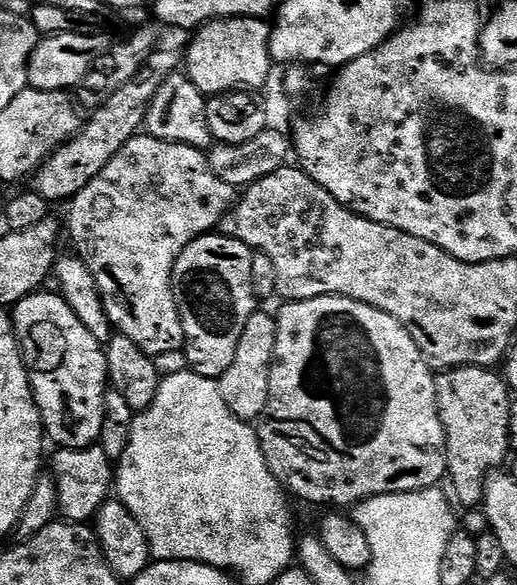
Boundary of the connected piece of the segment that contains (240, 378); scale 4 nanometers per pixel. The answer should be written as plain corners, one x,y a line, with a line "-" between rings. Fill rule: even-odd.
255,311
252,319
248,319
248,327
244,327
244,335
240,335
240,347
236,347
236,359
232,359
232,367
228,367
220,379
224,401
242,421
257,422
266,412
270,402
270,364
274,361
277,342
277,320
271,314
269,317
262,311

